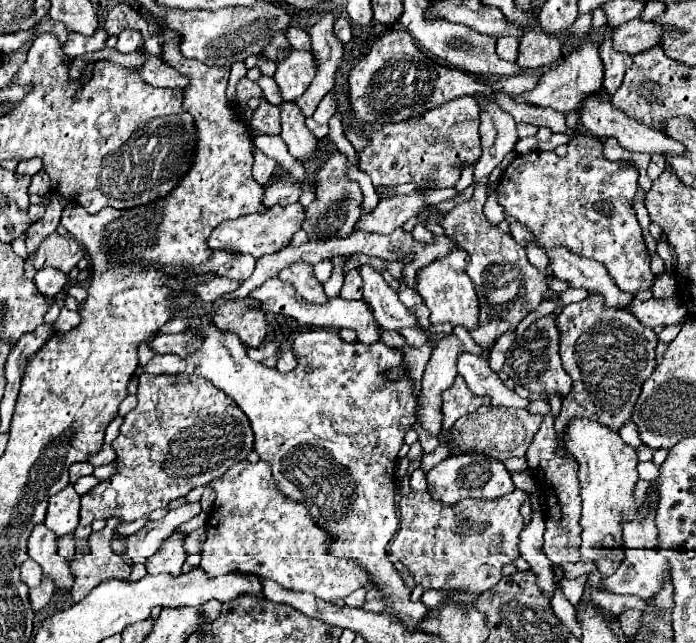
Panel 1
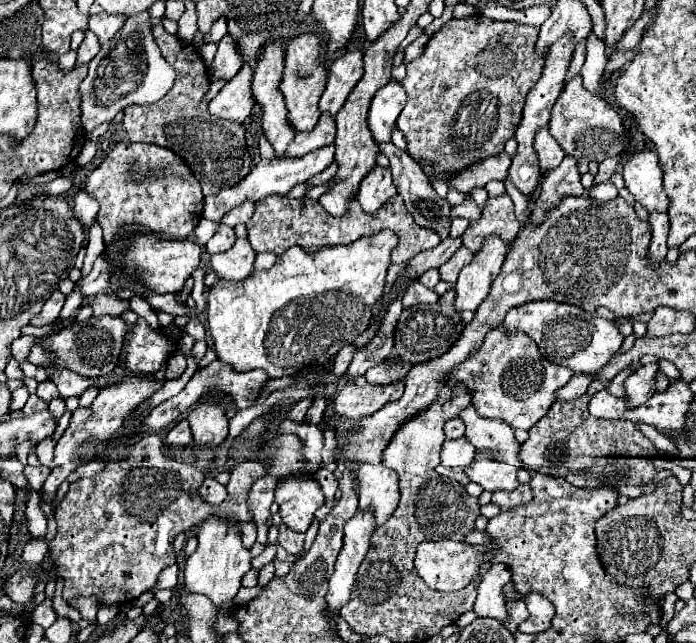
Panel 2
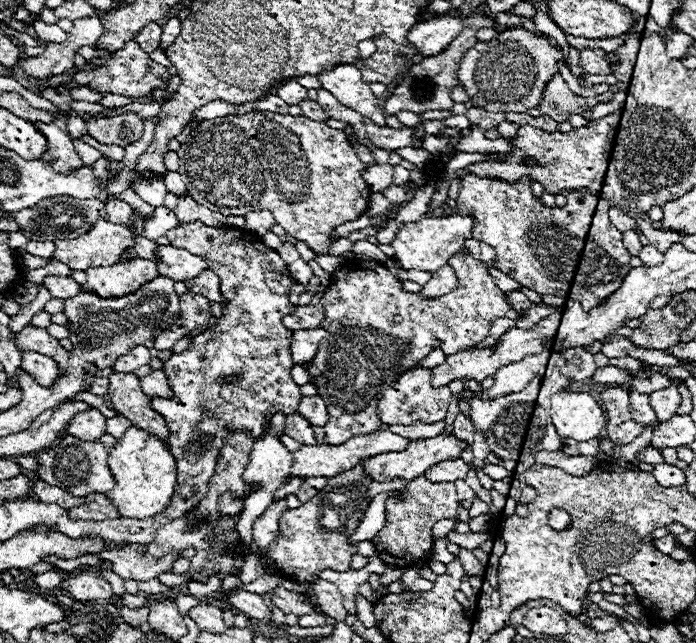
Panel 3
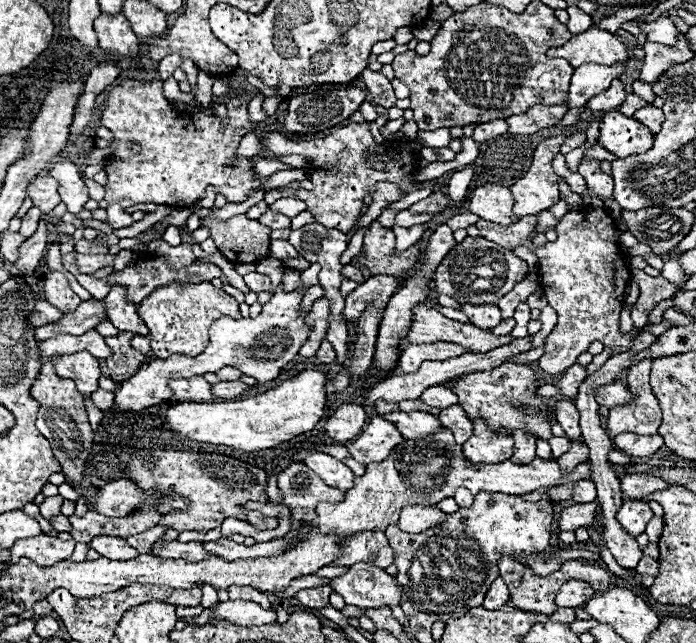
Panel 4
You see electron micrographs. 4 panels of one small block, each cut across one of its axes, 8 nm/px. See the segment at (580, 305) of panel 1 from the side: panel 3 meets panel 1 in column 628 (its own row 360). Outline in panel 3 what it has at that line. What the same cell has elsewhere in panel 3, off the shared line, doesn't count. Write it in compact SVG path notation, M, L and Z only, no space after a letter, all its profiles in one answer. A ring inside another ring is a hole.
M454 254L448 260L448 264L456 272L460 286L452 290L446 296L440 298L424 298L420 294L406 292L402 288L402 282L380 262L376 260L358 260L342 266L331 274L331 284L328 292L322 296L322 304L326 308L326 318L322 328L328 328L328 338L322 342L318 354L312 358L312 362L320 368L320 376L312 380L312 384L318 388L318 394L324 396L324 402L328 404L328 424L324 426L326 444L338 446L350 440L352 436L372 434L382 424L376 416L376 404L386 388L390 388L396 382L396 376L404 372L404 368L410 368L412 364L420 362L432 348L442 348L446 354L456 354L460 350L472 348L474 344L482 342L492 328L492 322L496 318L510 318L518 320L522 318L508 302L504 292L498 290L498 286L492 282L492 278L486 272L486 264L480 260L474 260L468 254Z

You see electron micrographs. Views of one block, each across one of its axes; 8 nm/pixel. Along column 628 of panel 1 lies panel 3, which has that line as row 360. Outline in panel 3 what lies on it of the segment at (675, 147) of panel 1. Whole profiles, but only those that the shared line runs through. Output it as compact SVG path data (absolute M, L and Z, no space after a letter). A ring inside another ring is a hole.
M140 344L140 346L132 348L130 354L120 356L120 360L116 360L116 364L112 368L114 368L114 372L132 372L132 370L144 366L144 364L150 364L150 358L152 356L150 356L148 348Z

